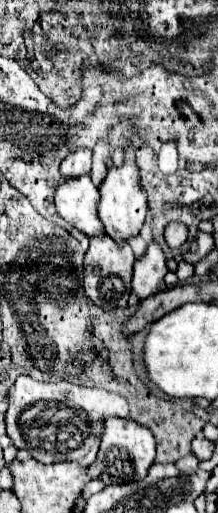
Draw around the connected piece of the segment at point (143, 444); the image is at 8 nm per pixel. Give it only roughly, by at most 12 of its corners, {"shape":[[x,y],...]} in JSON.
{"shape":[[105,419],[93,463],[105,485],[143,481],[155,439],[133,419]]}

